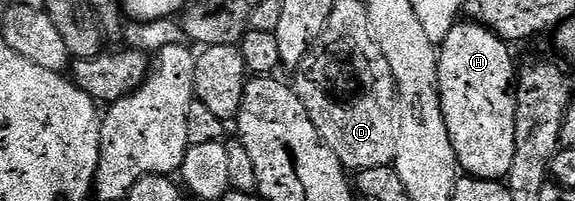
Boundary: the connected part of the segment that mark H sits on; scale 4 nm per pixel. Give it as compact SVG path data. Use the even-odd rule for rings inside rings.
M464 20L457 24L450 32L450 36L446 36L446 40L439 43L438 57L438 92L440 93L440 107L442 108L442 116L446 120L446 128L450 132L450 144L454 144L454 152L456 153L457 167L465 175L473 178L485 178L491 182L507 179L510 172L510 164L514 164L514 120L516 119L516 96L514 93L514 79L518 74L518 66L512 63L512 54L509 43L503 42L497 34L492 30L487 30L485 26L471 20Z

